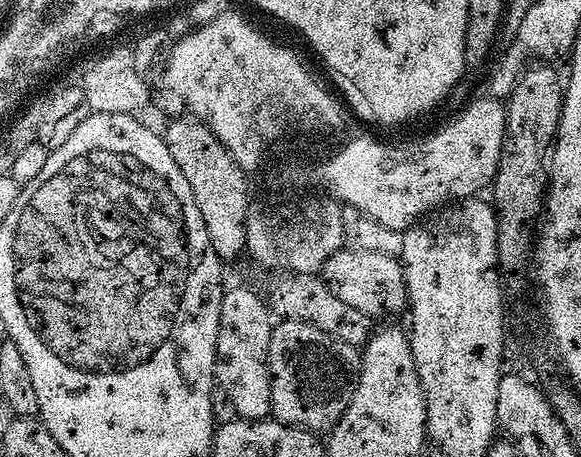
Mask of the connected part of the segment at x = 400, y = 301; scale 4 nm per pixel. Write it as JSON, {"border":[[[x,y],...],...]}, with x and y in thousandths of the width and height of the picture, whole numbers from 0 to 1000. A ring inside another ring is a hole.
{"border":[[[589,545],[559,575],[556,608],[577,650],[639,694],[683,689],[699,678],[697,591],[690,586],[688,565],[666,554]]]}

